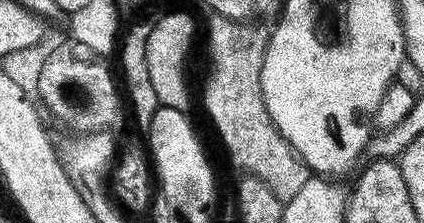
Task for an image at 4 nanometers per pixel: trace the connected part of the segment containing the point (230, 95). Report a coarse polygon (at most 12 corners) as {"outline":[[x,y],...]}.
{"outline":[[211,19],[209,121],[230,162],[278,198],[308,167],[268,116],[267,39]]}

